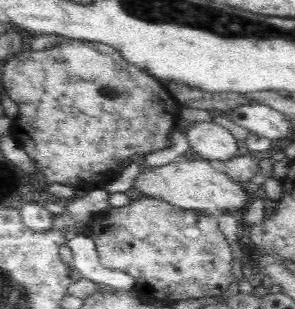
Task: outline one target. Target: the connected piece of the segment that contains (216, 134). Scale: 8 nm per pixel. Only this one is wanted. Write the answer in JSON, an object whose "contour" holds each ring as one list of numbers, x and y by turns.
{"contour":[[197,122,187,129,190,149,205,160,224,161,237,156,237,141,231,132,212,123]]}

